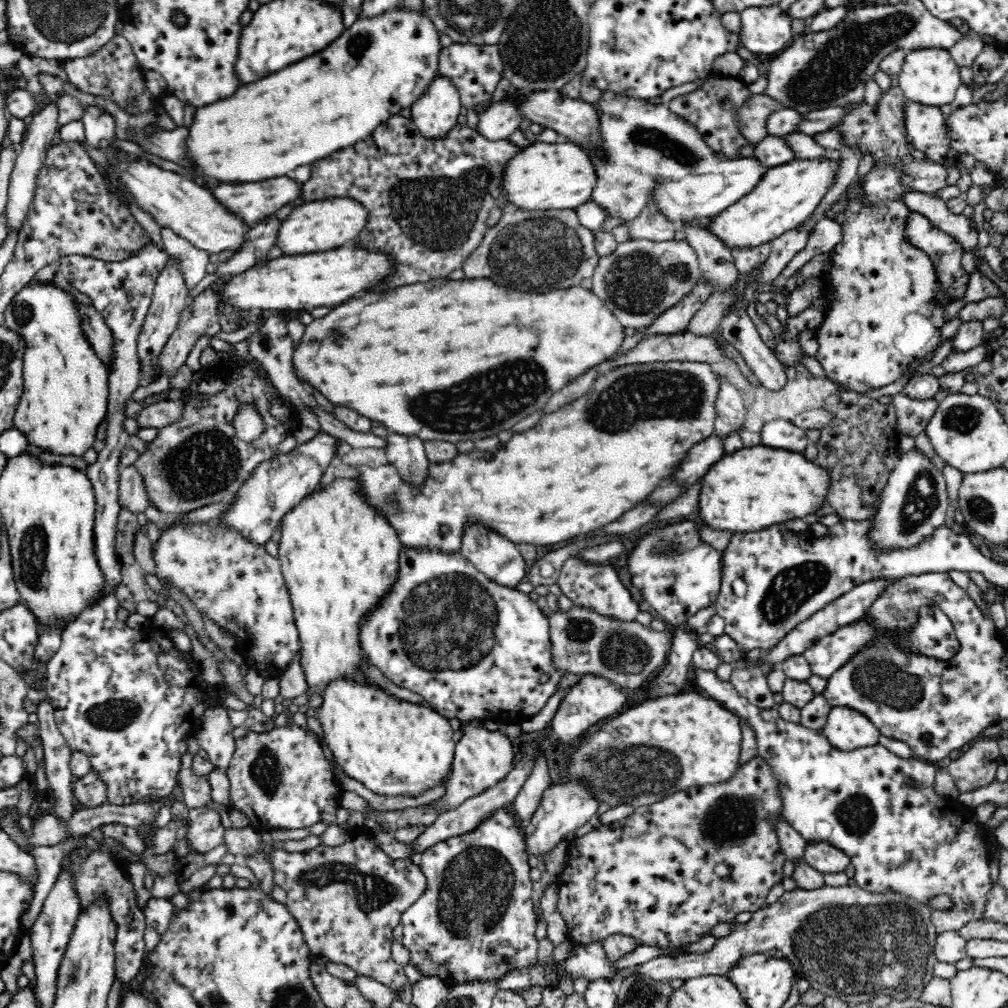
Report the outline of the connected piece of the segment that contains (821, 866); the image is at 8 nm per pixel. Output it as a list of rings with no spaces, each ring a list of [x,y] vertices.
[[[828,842],[807,844],[805,861],[822,875],[845,872],[850,858]]]

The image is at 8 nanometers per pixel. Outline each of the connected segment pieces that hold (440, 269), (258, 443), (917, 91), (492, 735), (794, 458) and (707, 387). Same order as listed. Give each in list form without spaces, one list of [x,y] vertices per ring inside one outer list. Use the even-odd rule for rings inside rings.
[[[394,114],[388,118],[389,122],[386,125],[378,126],[377,130],[370,136],[366,136],[364,140],[352,144],[352,146],[346,146],[342,150],[336,150],[332,154],[321,158],[320,160],[312,163],[311,176],[305,182],[300,183],[302,187],[302,194],[300,198],[308,201],[319,201],[330,197],[348,197],[354,198],[356,201],[362,203],[366,210],[368,210],[368,224],[364,226],[364,230],[356,236],[352,242],[356,242],[370,251],[382,251],[382,253],[388,253],[394,263],[396,263],[396,276],[390,278],[386,284],[382,284],[380,288],[374,288],[372,292],[380,292],[380,290],[386,290],[386,288],[394,288],[394,286],[402,286],[402,284],[414,284],[414,282],[426,282],[434,279],[447,278],[448,274],[456,268],[462,266],[462,262],[466,260],[478,248],[480,241],[483,239],[484,233],[489,229],[486,225],[486,214],[493,208],[493,203],[498,200],[498,196],[504,192],[504,185],[502,185],[502,178],[504,178],[504,172],[506,172],[506,166],[508,166],[508,160],[512,160],[522,147],[518,147],[508,139],[490,140],[478,133],[477,130],[472,130],[464,124],[457,124],[450,130],[450,133],[446,134],[444,138],[438,138],[438,140],[431,140],[431,138],[424,138],[415,123],[411,118],[402,117],[400,114]]]
[[[254,359],[250,366],[241,370],[242,376],[237,379],[229,379],[228,374],[228,385],[218,394],[195,393],[196,396],[183,406],[181,417],[159,429],[146,452],[139,454],[134,462],[144,478],[151,509],[160,511],[163,517],[181,515],[219,502],[230,502],[242,484],[253,476],[253,470],[262,462],[270,461],[277,452],[277,444],[298,427],[298,419],[282,423],[270,415],[273,398],[285,403],[290,411],[294,405],[288,398],[282,397],[273,383],[263,376],[263,365]],[[244,404],[252,404],[264,417],[265,428],[260,438],[244,440],[235,436],[233,418]]]
[[[926,47],[908,51],[899,72],[898,86],[906,99],[930,106],[952,104],[959,90],[960,69],[948,49]]]
[[[470,719],[464,721],[461,727],[462,737],[455,744],[455,755],[451,776],[446,784],[446,792],[443,797],[430,802],[442,810],[454,810],[466,799],[472,798],[487,788],[501,781],[513,769],[518,757],[516,743],[510,741],[508,736],[500,730],[490,731],[484,728],[482,719]]]
[[[762,444],[744,447],[732,454],[724,454],[703,478],[700,506],[698,506],[702,524],[735,533],[758,532],[774,524],[783,524],[786,520],[806,518],[808,514],[816,514],[826,504],[828,490],[833,481],[830,472],[811,462],[803,451],[777,449]]]
[[[673,361],[668,363],[628,364],[627,366],[616,368],[602,377],[598,376],[587,394],[584,394],[572,404],[564,406],[562,410],[542,418],[534,428],[530,428],[526,432],[520,432],[520,434],[514,434],[512,440],[506,442],[506,444],[500,444],[500,448],[492,456],[484,456],[477,448],[474,448],[472,452],[468,454],[459,453],[456,458],[451,458],[449,462],[443,464],[429,462],[429,478],[424,480],[420,486],[413,486],[409,482],[404,482],[394,465],[390,464],[378,466],[377,468],[357,467],[359,476],[356,479],[360,481],[362,495],[368,499],[368,503],[374,505],[386,517],[386,521],[396,529],[396,534],[402,546],[428,547],[428,549],[436,549],[444,551],[444,553],[460,551],[464,527],[474,521],[480,521],[482,525],[490,527],[490,529],[500,533],[500,535],[504,535],[504,537],[514,543],[528,542],[528,544],[542,547],[553,545],[557,542],[568,540],[568,538],[574,538],[578,534],[594,532],[594,530],[618,520],[624,512],[632,510],[648,494],[652,494],[662,482],[672,478],[672,474],[677,472],[678,464],[681,464],[684,456],[688,456],[692,446],[700,444],[702,440],[706,440],[708,436],[714,434],[714,418],[716,418],[717,414],[717,399],[720,386],[720,381],[718,380],[718,375],[713,372],[711,365],[704,362]]]

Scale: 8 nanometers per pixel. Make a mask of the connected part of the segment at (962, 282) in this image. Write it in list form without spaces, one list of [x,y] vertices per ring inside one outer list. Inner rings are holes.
[[[911,211],[908,214],[908,222],[906,222],[906,230],[904,232],[906,240],[912,246],[918,248],[918,250],[925,252],[934,263],[939,282],[939,291],[935,296],[935,302],[950,304],[951,302],[956,302],[956,300],[962,300],[964,298],[964,292],[966,292],[966,286],[970,282],[970,275],[964,271],[960,263],[962,254],[964,254],[962,245],[952,235],[935,227],[928,218],[919,212]]]

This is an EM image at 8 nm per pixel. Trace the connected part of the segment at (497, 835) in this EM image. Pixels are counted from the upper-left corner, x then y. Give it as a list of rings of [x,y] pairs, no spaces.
[[[504,806],[504,808],[498,808],[488,820],[484,820],[482,824],[469,830],[466,834],[448,838],[428,848],[417,860],[421,865],[422,873],[426,875],[428,888],[424,890],[424,894],[418,897],[418,900],[414,902],[410,908],[407,908],[401,914],[400,922],[397,928],[393,930],[393,938],[395,941],[400,942],[405,948],[408,948],[411,955],[411,962],[416,966],[422,976],[437,976],[449,985],[474,979],[480,979],[480,981],[494,981],[504,976],[504,974],[512,972],[512,970],[522,970],[522,968],[528,968],[528,966],[534,966],[534,964],[537,963],[539,941],[536,939],[536,926],[539,922],[539,918],[536,916],[536,913],[534,913],[532,905],[533,882],[530,880],[531,866],[528,863],[529,854],[526,851],[522,825],[523,824],[515,817],[512,806]]]

